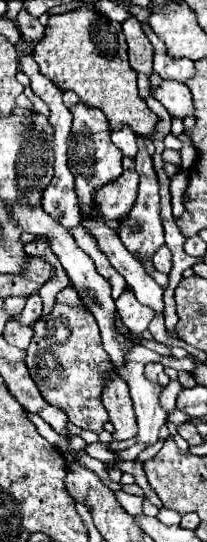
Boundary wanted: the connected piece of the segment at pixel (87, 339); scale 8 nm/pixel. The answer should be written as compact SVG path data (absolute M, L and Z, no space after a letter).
M56 302L50 314L32 322L32 330L34 336L26 348L26 366L40 394L48 404L64 410L74 426L100 434L108 420L106 408L102 406L102 390L106 388L108 376L112 376L114 364L102 348L100 330L92 312L82 306Z

